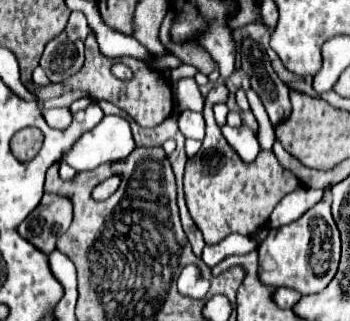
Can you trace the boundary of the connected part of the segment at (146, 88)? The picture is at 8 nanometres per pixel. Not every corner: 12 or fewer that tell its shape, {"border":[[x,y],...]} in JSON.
{"border":[[91,34],[85,64],[69,90],[123,108],[143,128],[173,112],[173,92],[159,70],[113,78],[115,60]]}

